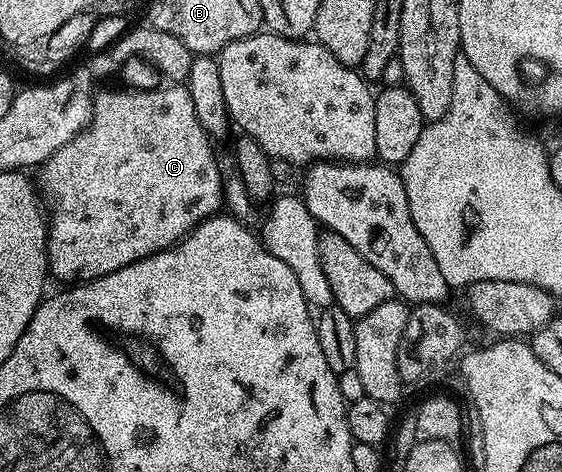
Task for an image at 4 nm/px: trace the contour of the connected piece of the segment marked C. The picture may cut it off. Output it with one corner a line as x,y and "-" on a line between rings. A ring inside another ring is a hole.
165,84
162,90
117,90
114,94
98,93
93,100
93,118
88,126
81,130
59,152
55,152
39,167
41,182
39,194
47,207
47,225
49,227
49,272
61,284
80,284
94,282
96,278
107,276
111,272
119,272
119,268
127,268
127,264
135,264
135,260
143,260
160,250
186,238
200,222
214,217
217,209
222,209
225,197
225,182
221,178
221,166
217,163
217,154
213,151
210,135
205,133
199,124
199,116
195,116
195,107
191,96
184,85

